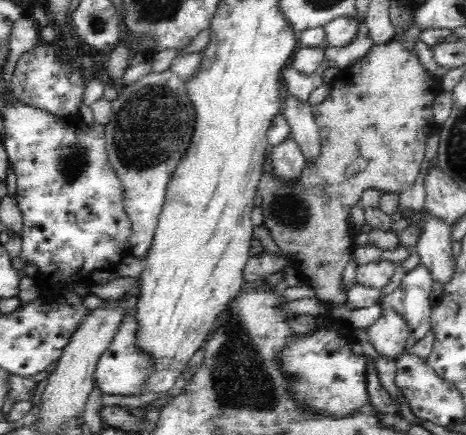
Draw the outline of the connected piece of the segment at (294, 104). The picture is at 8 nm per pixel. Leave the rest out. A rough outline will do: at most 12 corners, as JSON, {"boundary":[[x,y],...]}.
{"boundary":[[286,93],[282,114],[306,161],[319,156],[313,105]]}

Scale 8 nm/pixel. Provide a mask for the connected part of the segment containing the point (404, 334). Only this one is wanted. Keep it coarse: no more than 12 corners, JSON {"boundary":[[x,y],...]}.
{"boundary":[[383,299],[380,318],[365,328],[378,354],[397,359],[410,331]]}

